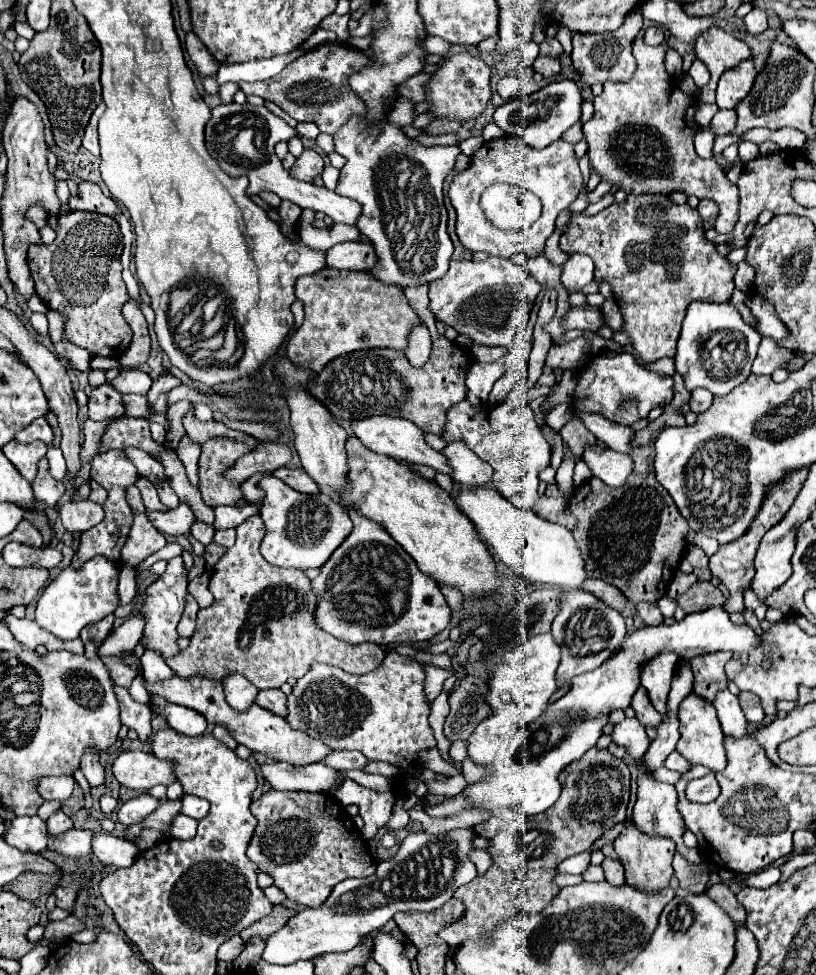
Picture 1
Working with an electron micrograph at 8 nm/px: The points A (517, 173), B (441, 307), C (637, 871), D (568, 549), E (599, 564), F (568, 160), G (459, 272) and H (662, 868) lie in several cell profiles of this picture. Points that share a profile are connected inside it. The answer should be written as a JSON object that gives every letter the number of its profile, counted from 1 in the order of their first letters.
{"A":1,"B":2,"C":3,"D":4,"E":5,"F":1,"G":2,"H":3}

